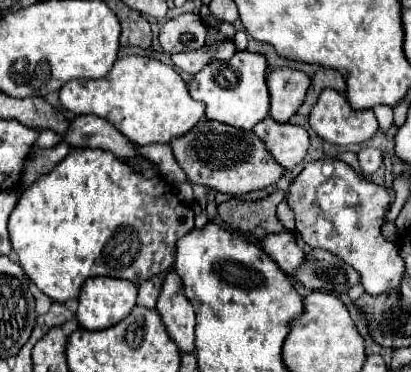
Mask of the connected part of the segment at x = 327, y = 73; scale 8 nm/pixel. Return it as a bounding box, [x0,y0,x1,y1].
[298,68,346,116]

